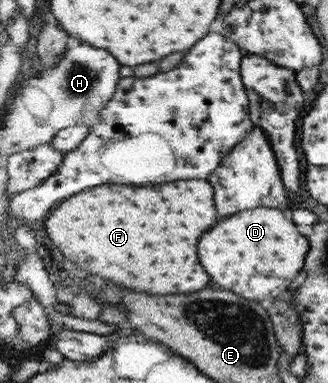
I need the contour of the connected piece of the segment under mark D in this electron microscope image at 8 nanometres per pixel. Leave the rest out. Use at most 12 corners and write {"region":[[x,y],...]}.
{"region":[[281,211],[236,213],[201,241],[215,283],[283,296],[309,243]]}

